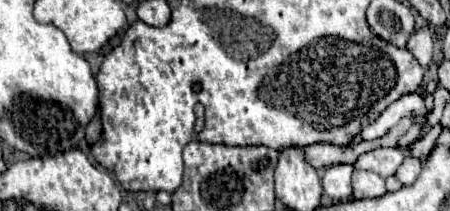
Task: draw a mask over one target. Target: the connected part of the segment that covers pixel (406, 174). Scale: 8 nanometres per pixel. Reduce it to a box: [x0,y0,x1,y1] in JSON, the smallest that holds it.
[395,158,421,182]

